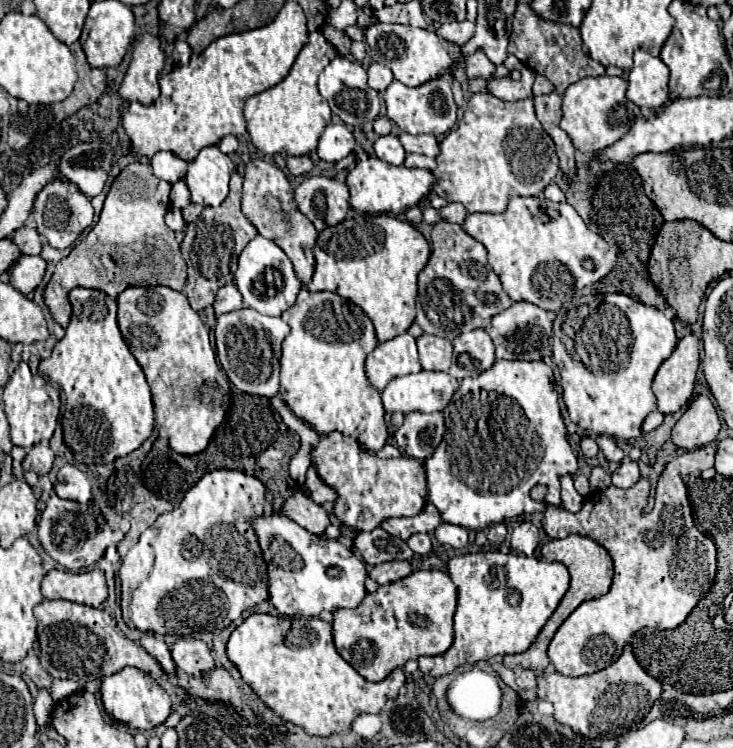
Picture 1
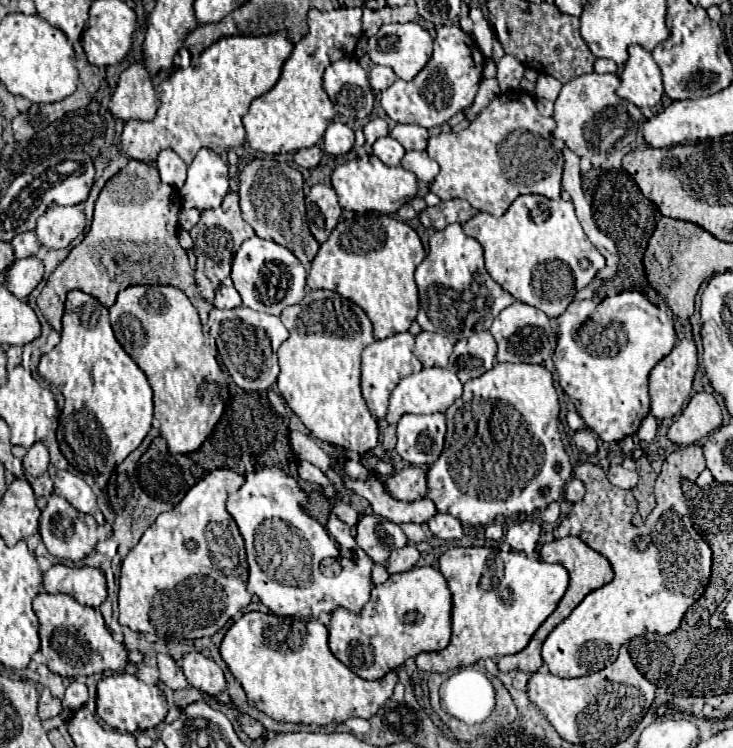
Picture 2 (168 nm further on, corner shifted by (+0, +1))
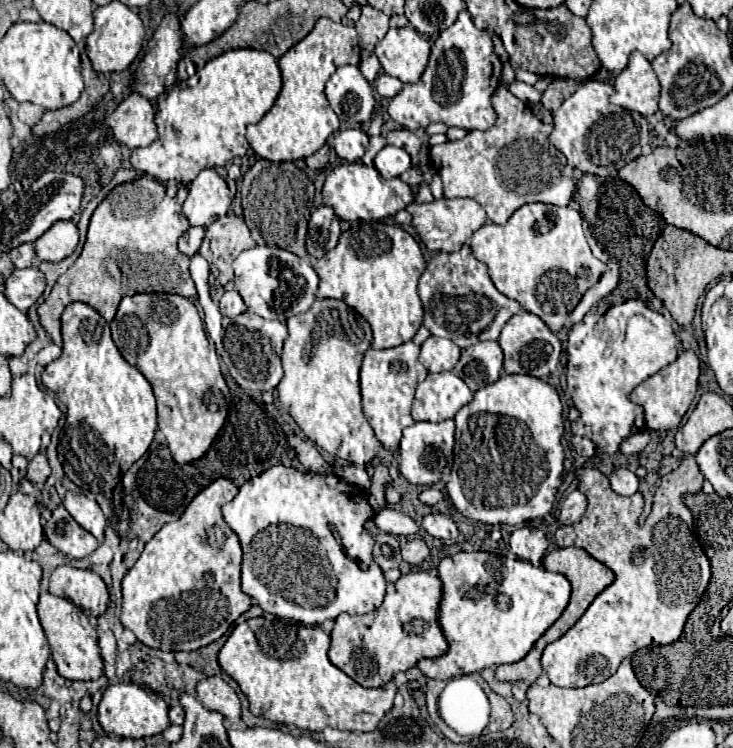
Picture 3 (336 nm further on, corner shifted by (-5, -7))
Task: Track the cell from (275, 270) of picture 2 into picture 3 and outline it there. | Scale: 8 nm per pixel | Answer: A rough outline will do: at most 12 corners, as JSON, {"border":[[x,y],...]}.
{"border":[[282,248],[234,260],[248,310],[286,322],[312,306],[318,274]]}

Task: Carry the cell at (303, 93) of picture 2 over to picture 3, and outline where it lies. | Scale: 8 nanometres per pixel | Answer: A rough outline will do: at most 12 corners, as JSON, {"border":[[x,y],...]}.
{"border":[[320,18],[278,60],[282,90],[246,140],[260,158],[312,156],[340,122],[324,84],[360,34]]}

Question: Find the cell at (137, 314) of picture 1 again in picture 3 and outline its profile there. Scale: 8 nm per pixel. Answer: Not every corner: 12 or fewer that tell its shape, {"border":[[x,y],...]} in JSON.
{"border":[[122,298],[120,354],[154,388],[178,464],[206,454],[230,390],[192,300]]}

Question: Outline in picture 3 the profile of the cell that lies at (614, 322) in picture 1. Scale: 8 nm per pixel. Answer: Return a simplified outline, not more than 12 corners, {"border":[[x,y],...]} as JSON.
{"border":[[642,300],[568,334],[572,434],[606,454],[646,430],[632,390],[678,338]]}

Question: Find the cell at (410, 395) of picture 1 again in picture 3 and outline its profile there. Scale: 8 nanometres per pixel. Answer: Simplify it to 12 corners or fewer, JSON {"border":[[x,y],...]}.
{"border":[[428,374],[412,418],[442,422],[470,400],[456,374]]}

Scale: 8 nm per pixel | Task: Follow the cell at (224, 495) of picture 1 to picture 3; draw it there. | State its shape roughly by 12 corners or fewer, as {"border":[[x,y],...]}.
{"border":[[214,480],[126,572],[120,620],[198,650],[250,598]]}

